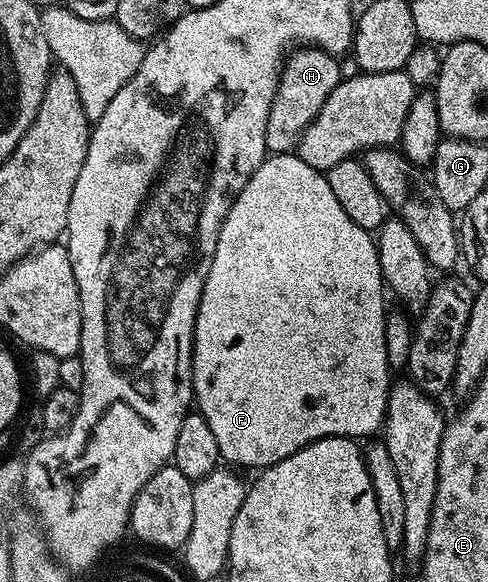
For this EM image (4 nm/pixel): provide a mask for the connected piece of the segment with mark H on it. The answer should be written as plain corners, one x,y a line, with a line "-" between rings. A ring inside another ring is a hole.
296,48
289,53
280,72
280,83
266,120
266,151
269,155
295,151
302,132
322,112
326,96
342,80
340,66
333,55
315,48

